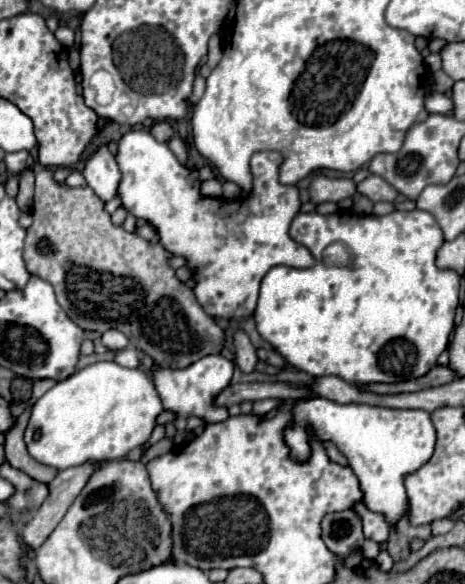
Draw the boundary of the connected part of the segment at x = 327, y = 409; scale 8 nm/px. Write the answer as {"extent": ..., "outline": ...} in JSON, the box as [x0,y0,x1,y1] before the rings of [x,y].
{"extent":[285,398,435,528],"outline":[[[325,398],[299,400],[293,408],[295,424],[285,430],[285,442],[295,460],[307,460],[307,424],[313,428],[313,438],[331,440],[345,454],[353,474],[359,478],[363,504],[367,510],[381,514],[391,528],[409,512],[405,492],[405,476],[417,472],[429,462],[435,448],[435,426],[429,412],[393,410],[367,404],[337,404]]]}

